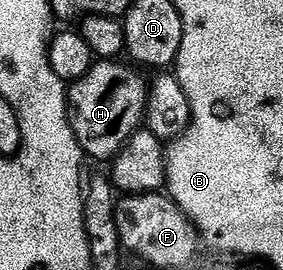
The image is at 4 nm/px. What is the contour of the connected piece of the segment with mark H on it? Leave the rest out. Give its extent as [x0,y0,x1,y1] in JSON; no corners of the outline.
[68,60,149,161]

